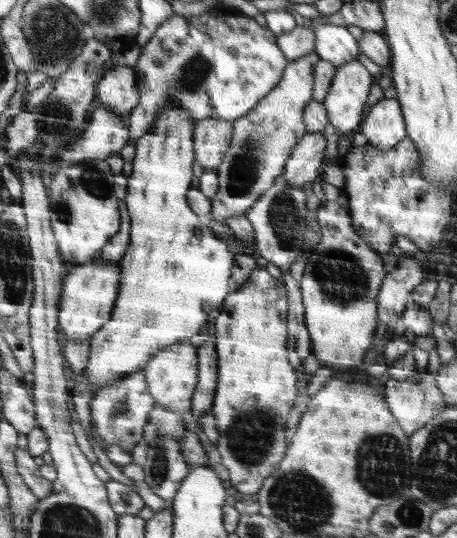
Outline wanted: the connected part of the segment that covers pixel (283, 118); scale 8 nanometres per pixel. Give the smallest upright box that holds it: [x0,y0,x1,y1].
[212,51,320,227]

